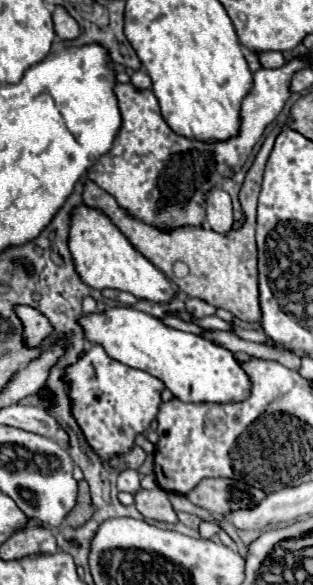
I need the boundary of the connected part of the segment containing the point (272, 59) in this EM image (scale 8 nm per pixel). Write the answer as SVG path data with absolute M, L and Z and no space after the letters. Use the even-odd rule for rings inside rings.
M262 52L262 54L260 54L260 62L262 62L264 66L268 66L268 68L276 68L276 66L284 64L286 60L284 60L284 56L282 56L280 52Z

